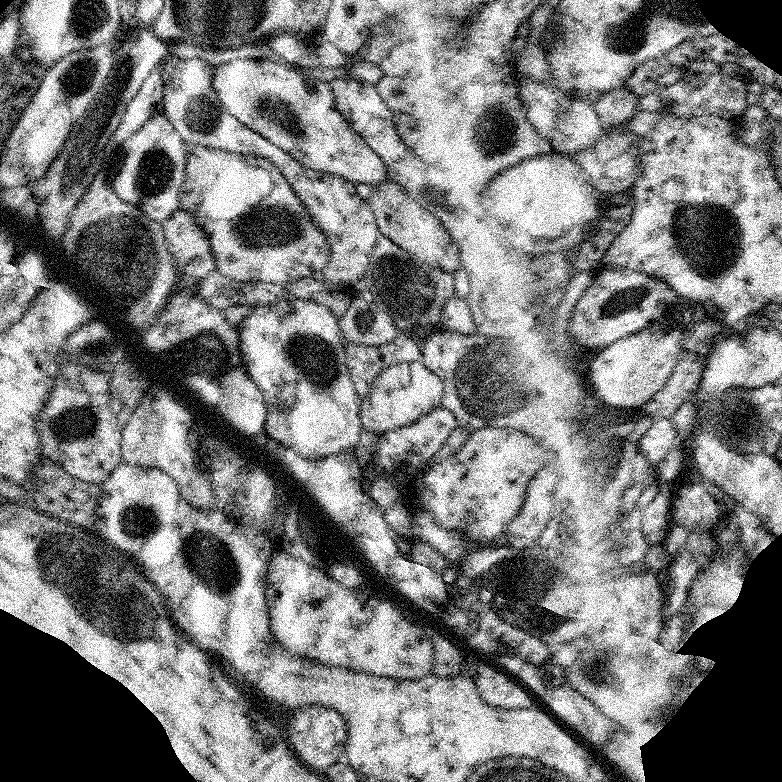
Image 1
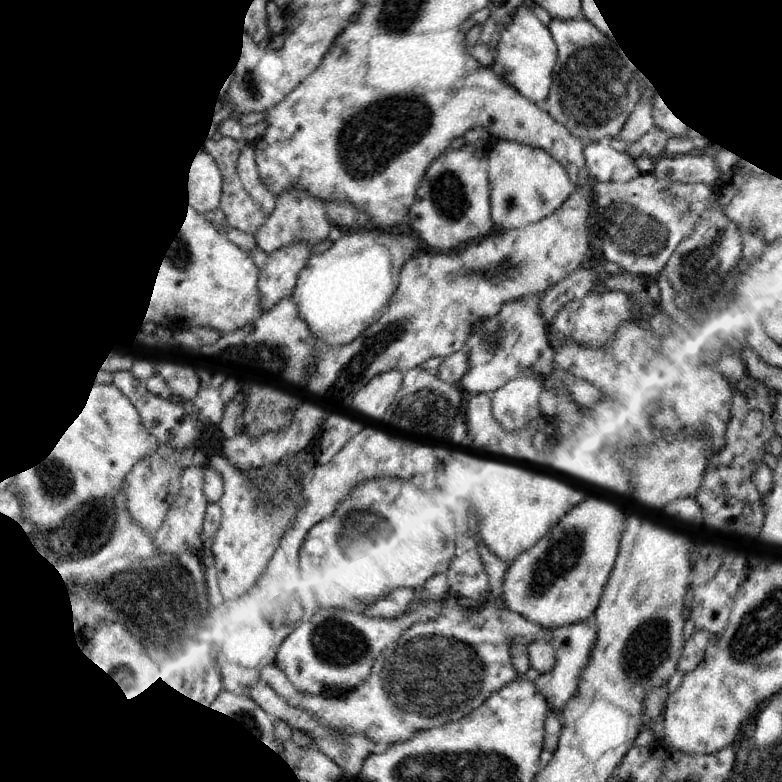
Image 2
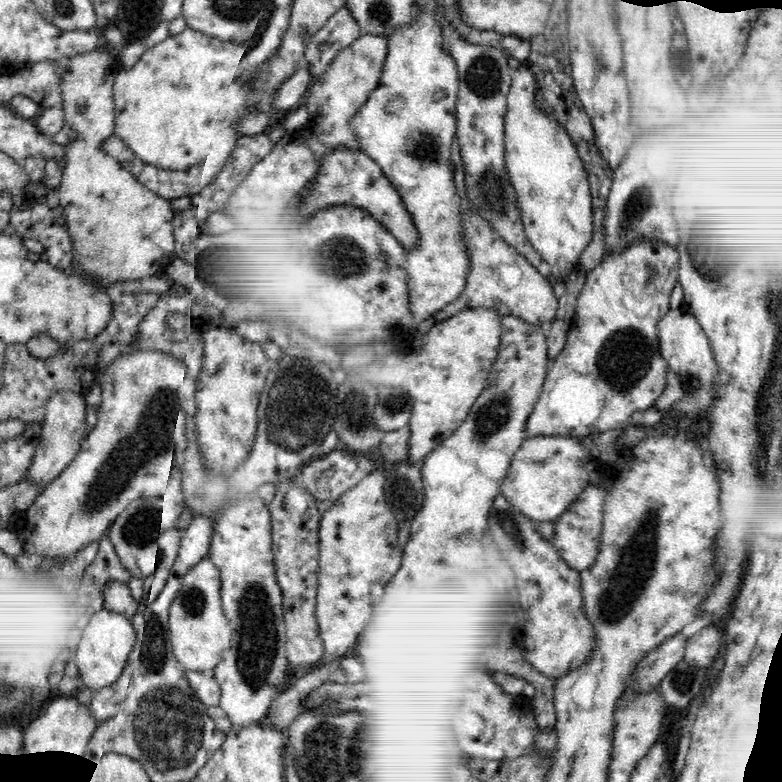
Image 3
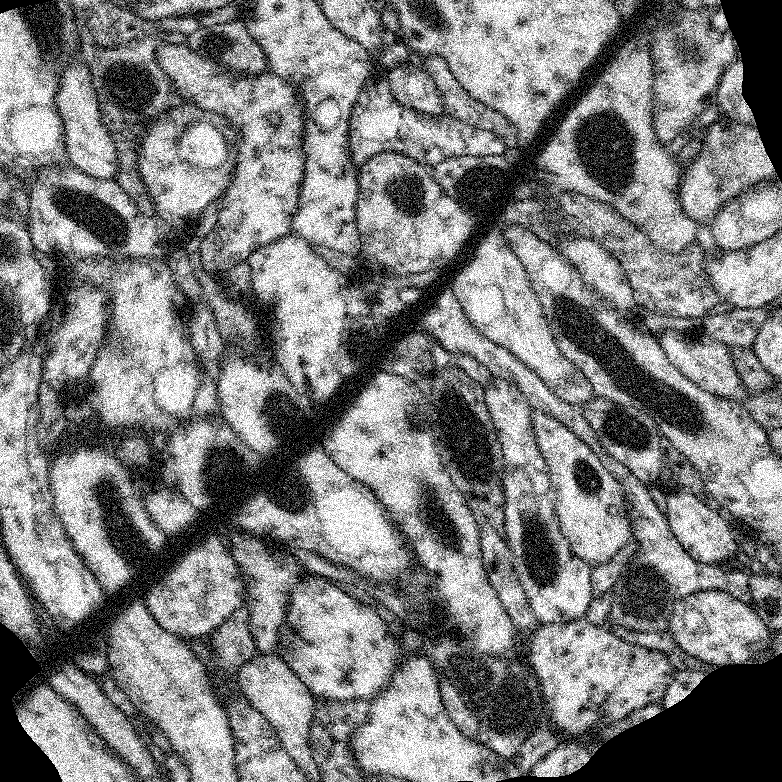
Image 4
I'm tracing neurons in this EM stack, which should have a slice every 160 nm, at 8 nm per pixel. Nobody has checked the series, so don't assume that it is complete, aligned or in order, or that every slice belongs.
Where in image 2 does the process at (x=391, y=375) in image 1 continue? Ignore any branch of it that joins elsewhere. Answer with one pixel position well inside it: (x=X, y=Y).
(x=514, y=404)

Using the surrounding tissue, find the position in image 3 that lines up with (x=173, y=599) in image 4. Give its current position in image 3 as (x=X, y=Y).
(x=587, y=642)

